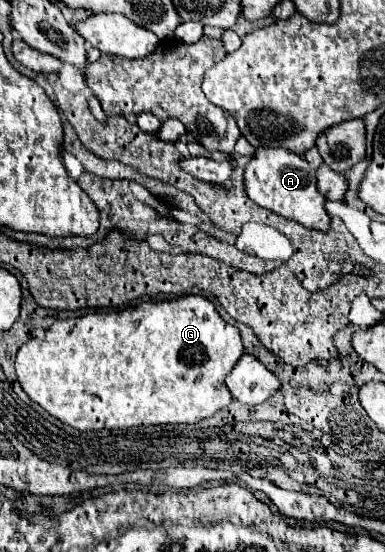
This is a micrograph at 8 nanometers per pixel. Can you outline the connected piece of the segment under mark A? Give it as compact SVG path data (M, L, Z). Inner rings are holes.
M259 147L255 151L253 159L245 167L245 193L251 201L261 205L263 209L269 209L285 219L293 219L307 229L317 229L317 231L329 229L329 215L323 207L325 199L323 199L323 195L319 195L319 191L315 187L315 169L301 155L295 155L283 147Z

